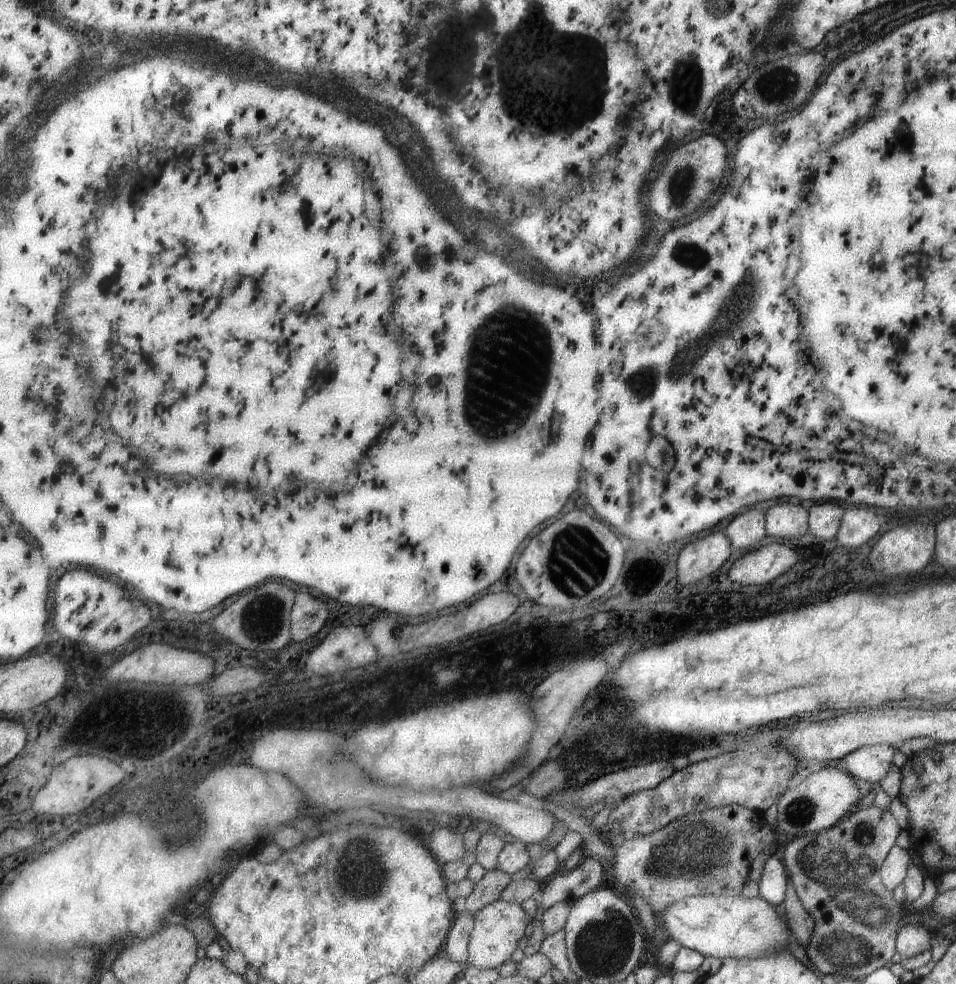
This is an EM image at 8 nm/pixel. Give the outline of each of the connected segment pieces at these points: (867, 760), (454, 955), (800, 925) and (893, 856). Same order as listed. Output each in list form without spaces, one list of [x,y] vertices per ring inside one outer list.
[[[873,745],[858,748],[842,758],[842,765],[854,778],[877,786],[888,774],[897,746]]]
[[[469,913],[458,915],[444,948],[444,954],[462,965],[468,965],[471,956],[469,947],[472,932],[475,930],[475,916]]]
[[[790,878],[785,895],[784,908],[786,909],[788,918],[787,924],[793,935],[796,937],[798,944],[803,946],[805,950],[808,949],[815,928],[814,920],[800,903]]]
[[[904,840],[899,842],[890,850],[880,868],[882,885],[888,891],[893,891],[907,876],[907,869],[911,862],[907,848],[908,845]]]

